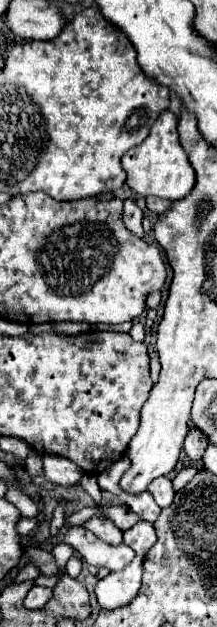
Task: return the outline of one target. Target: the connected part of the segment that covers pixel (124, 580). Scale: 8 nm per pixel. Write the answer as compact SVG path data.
M138 557L134 559L134 563L130 563L130 567L100 579L96 583L96 597L100 607L112 611L130 603L138 595L140 579L142 579L142 559Z

